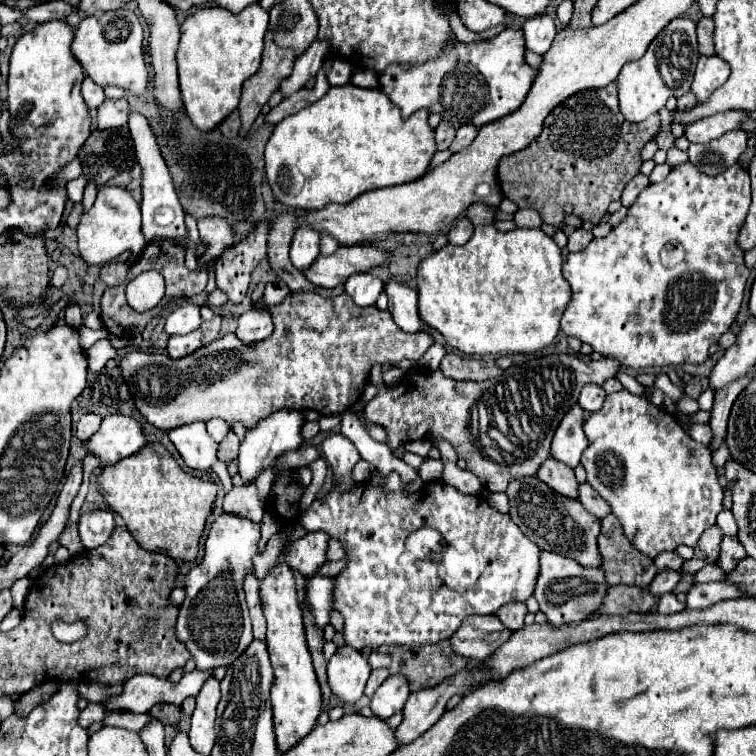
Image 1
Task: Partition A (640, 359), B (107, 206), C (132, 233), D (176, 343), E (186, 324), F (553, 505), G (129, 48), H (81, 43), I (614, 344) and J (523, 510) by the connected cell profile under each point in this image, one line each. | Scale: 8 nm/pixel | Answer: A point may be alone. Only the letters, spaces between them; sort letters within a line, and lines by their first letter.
A I
B C
D
E
F J
G H

